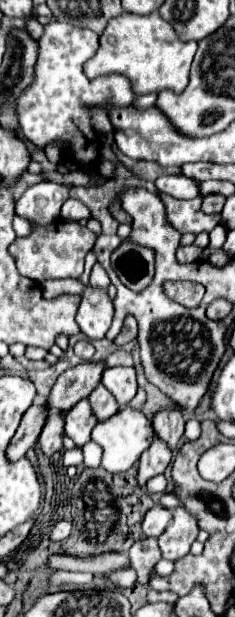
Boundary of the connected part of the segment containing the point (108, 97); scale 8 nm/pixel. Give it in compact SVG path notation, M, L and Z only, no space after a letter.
M52 20L44 26L44 36L40 38L40 52L36 62L36 78L30 88L18 100L18 116L22 134L38 148L44 148L50 142L60 142L80 166L94 166L98 160L100 140L92 130L90 116L86 112L88 104L100 104L108 110L106 104L130 104L134 100L132 84L126 76L110 74L88 80L82 72L82 66L88 58L96 54L98 34L88 28L78 28L68 22Z

